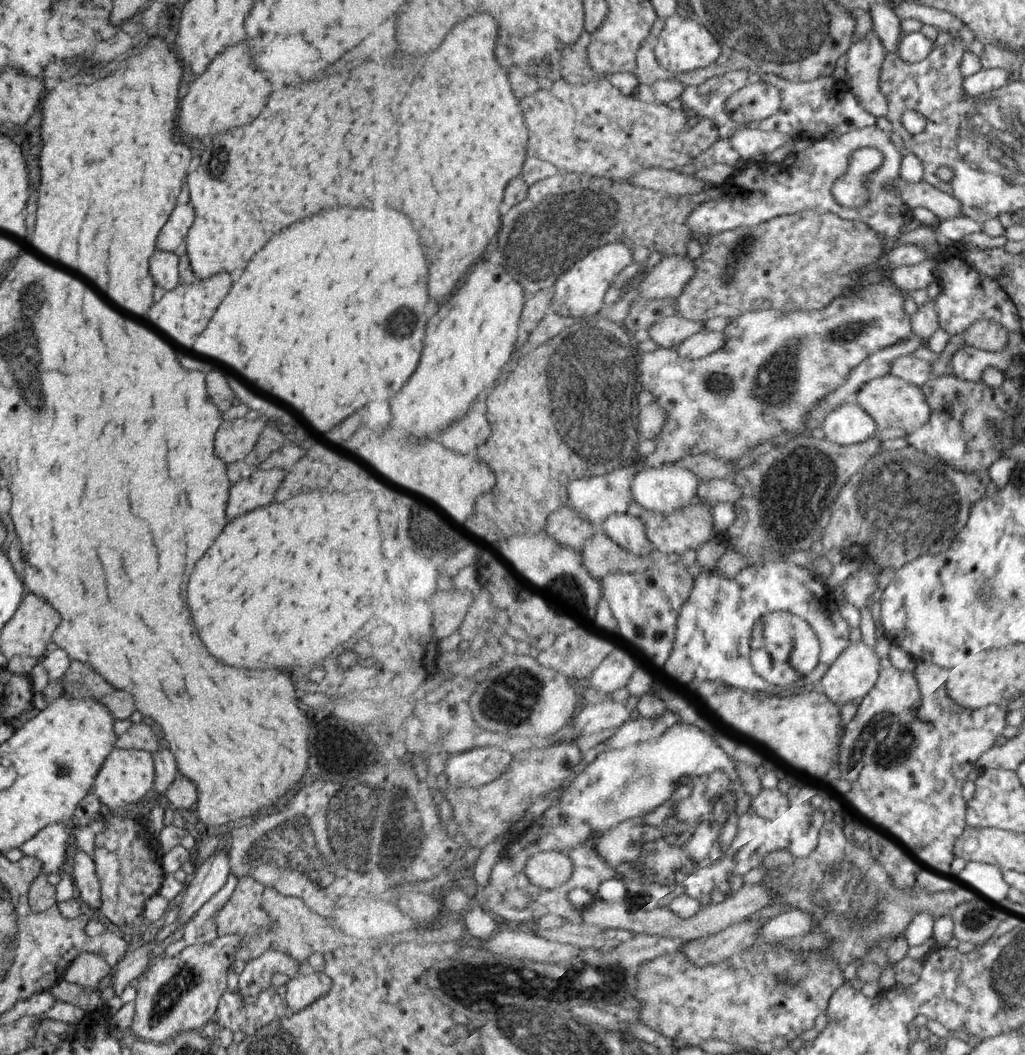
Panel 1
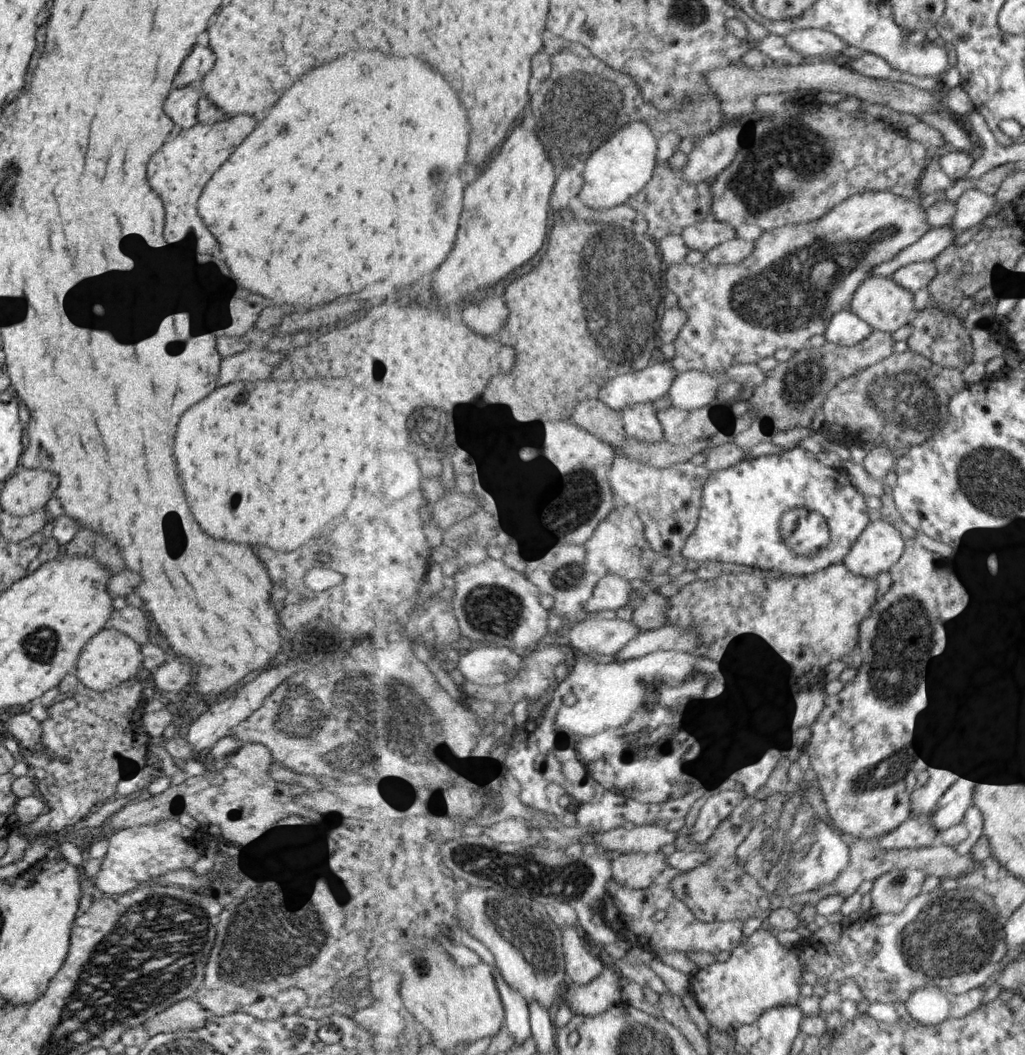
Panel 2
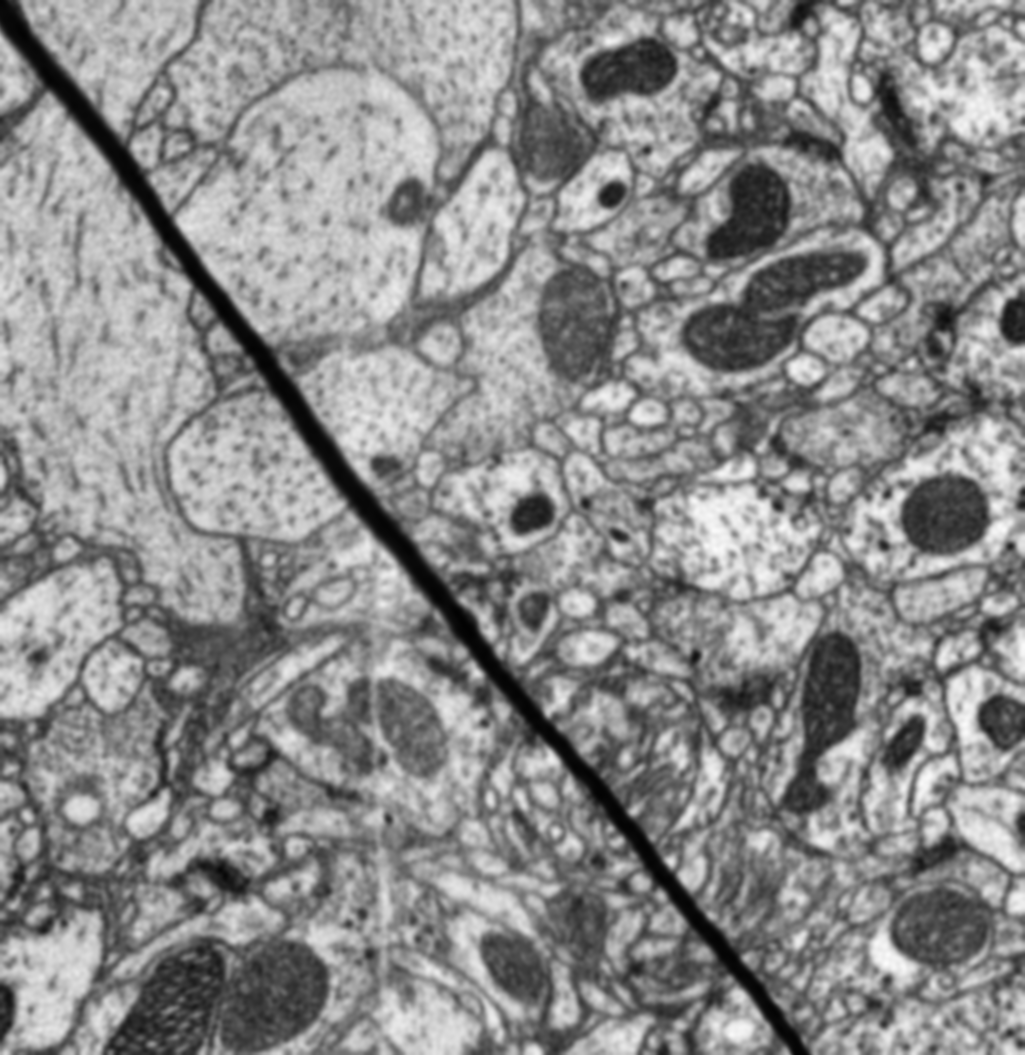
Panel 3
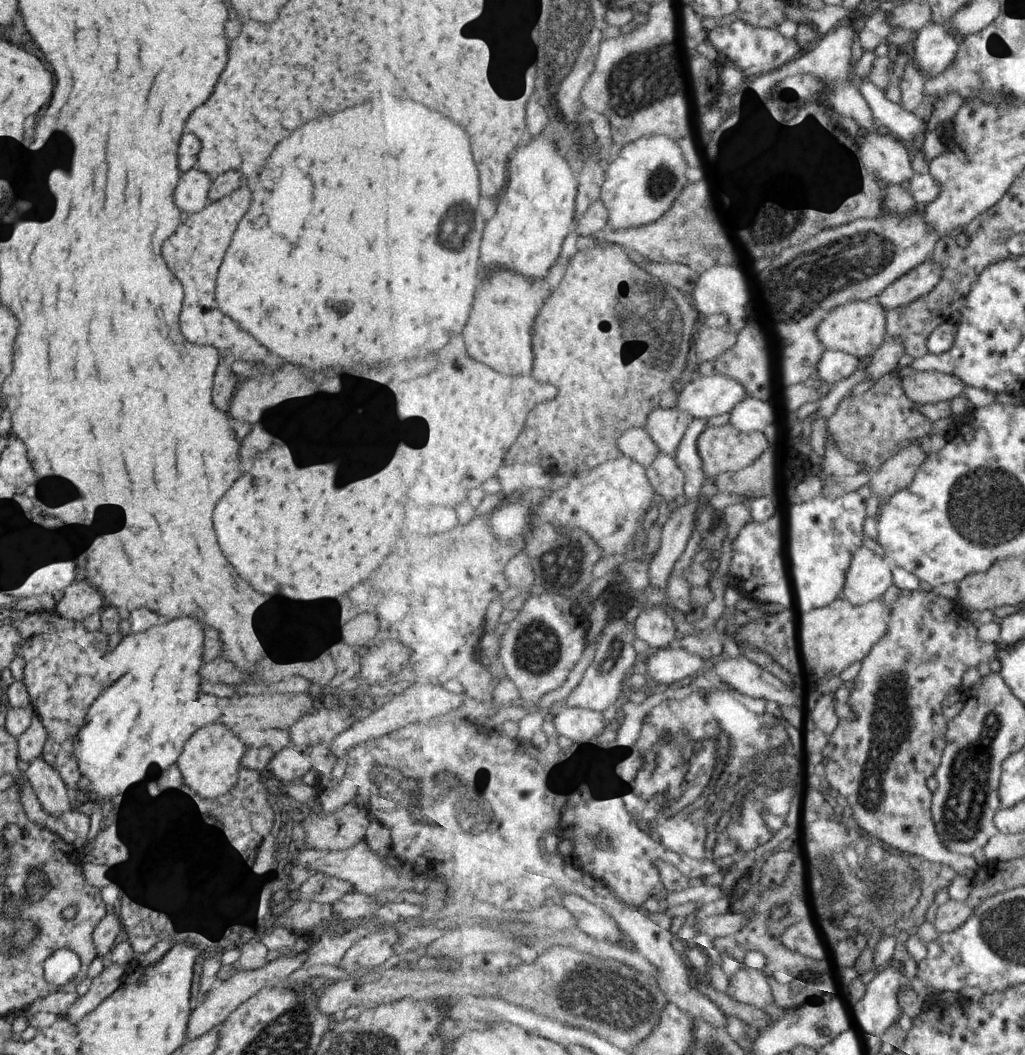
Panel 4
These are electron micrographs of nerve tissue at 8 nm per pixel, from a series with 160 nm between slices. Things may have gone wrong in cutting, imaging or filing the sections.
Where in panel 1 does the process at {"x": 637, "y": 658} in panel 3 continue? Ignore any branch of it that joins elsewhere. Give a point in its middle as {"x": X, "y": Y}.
{"x": 637, "y": 731}

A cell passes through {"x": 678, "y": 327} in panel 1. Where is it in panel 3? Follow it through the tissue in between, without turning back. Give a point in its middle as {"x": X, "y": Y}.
{"x": 682, "y": 267}

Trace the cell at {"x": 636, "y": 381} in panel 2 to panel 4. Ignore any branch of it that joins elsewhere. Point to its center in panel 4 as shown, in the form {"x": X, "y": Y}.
{"x": 714, "y": 395}

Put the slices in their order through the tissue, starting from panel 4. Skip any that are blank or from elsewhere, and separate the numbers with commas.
4, 3, 2, 1

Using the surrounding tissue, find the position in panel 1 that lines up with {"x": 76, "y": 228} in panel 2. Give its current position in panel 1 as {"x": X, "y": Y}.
{"x": 99, "y": 359}

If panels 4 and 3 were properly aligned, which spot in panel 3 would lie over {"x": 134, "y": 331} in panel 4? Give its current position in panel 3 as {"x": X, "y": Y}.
{"x": 126, "y": 242}

